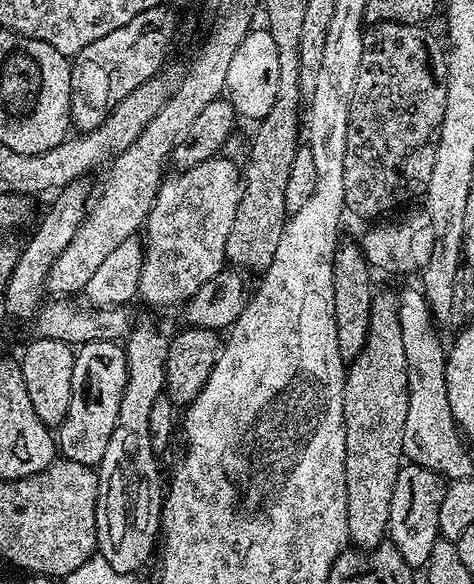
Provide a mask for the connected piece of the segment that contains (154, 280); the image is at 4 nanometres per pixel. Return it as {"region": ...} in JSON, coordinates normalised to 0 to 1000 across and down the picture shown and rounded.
{"region":[[[475,267],[435,272],[348,303],[308,382],[312,408],[308,404],[308,420],[302,423],[304,450],[291,498],[297,512],[304,509],[321,524],[380,524],[422,495],[430,497],[462,462],[475,461],[477,404],[485,404],[485,384],[494,384],[494,363],[506,348],[508,324],[508,286]]]}

